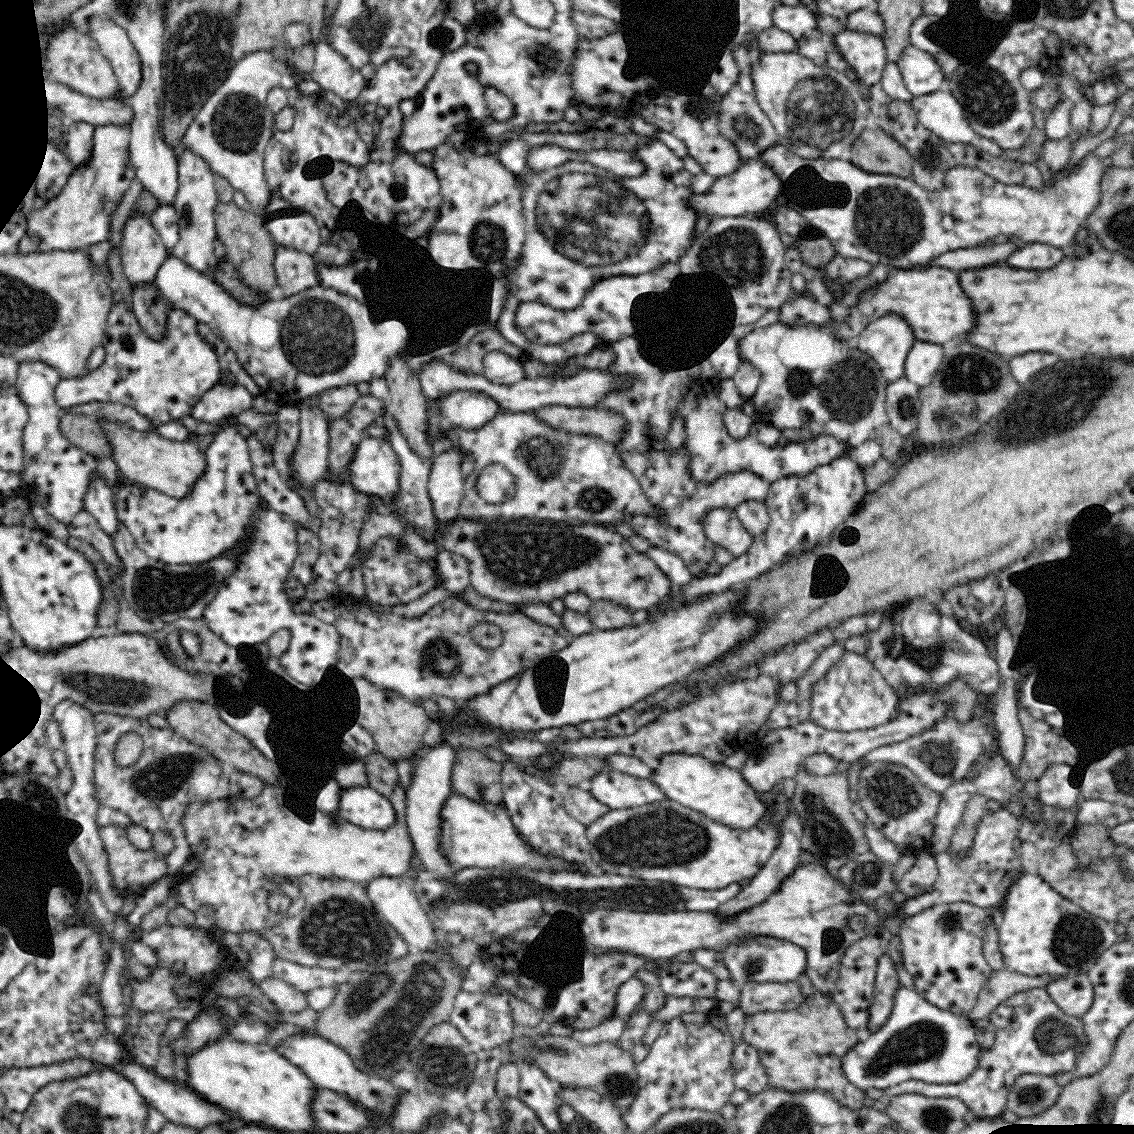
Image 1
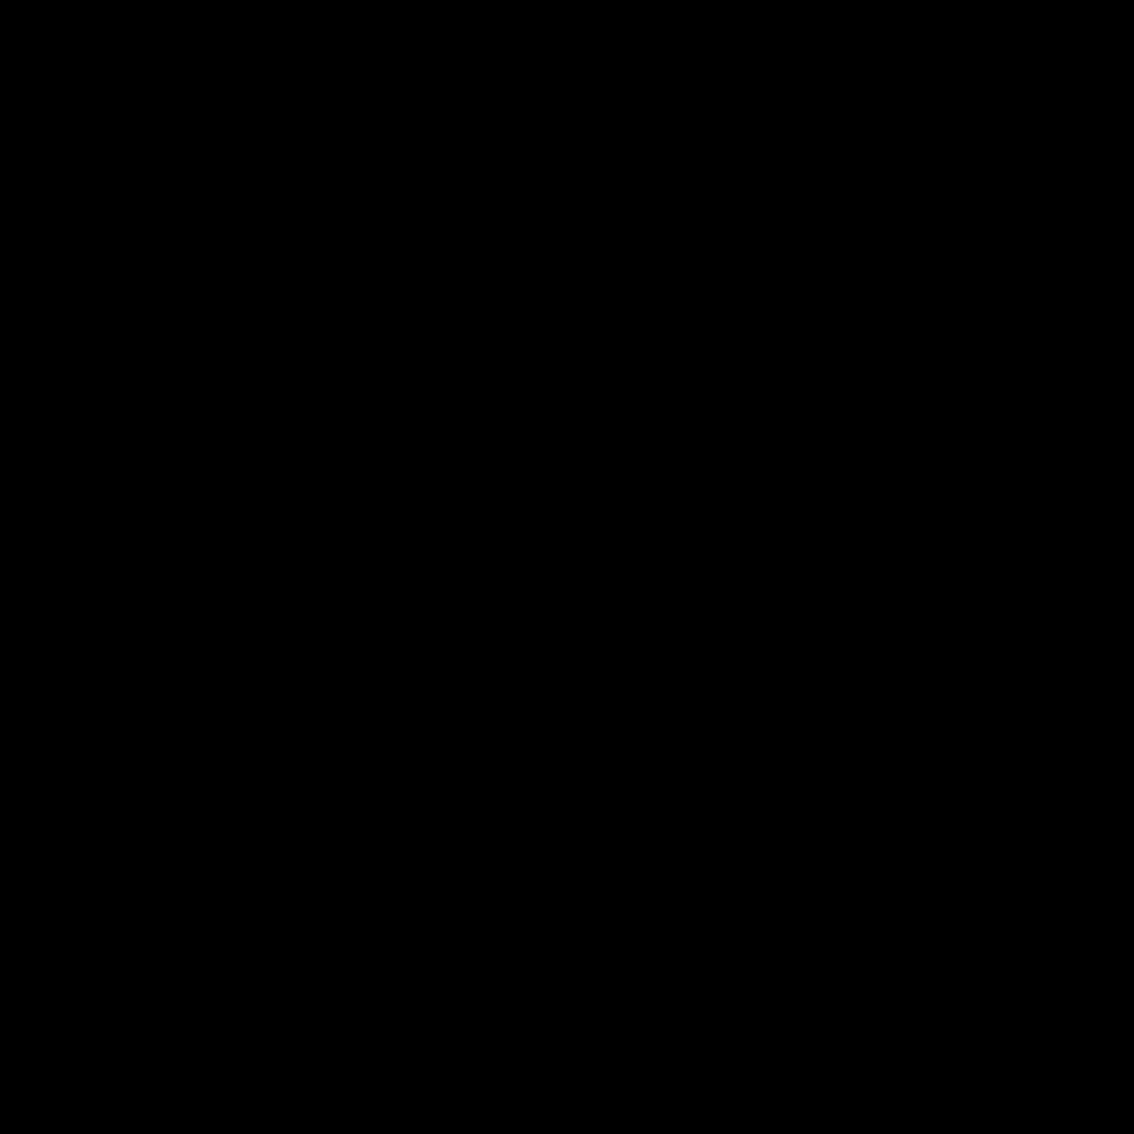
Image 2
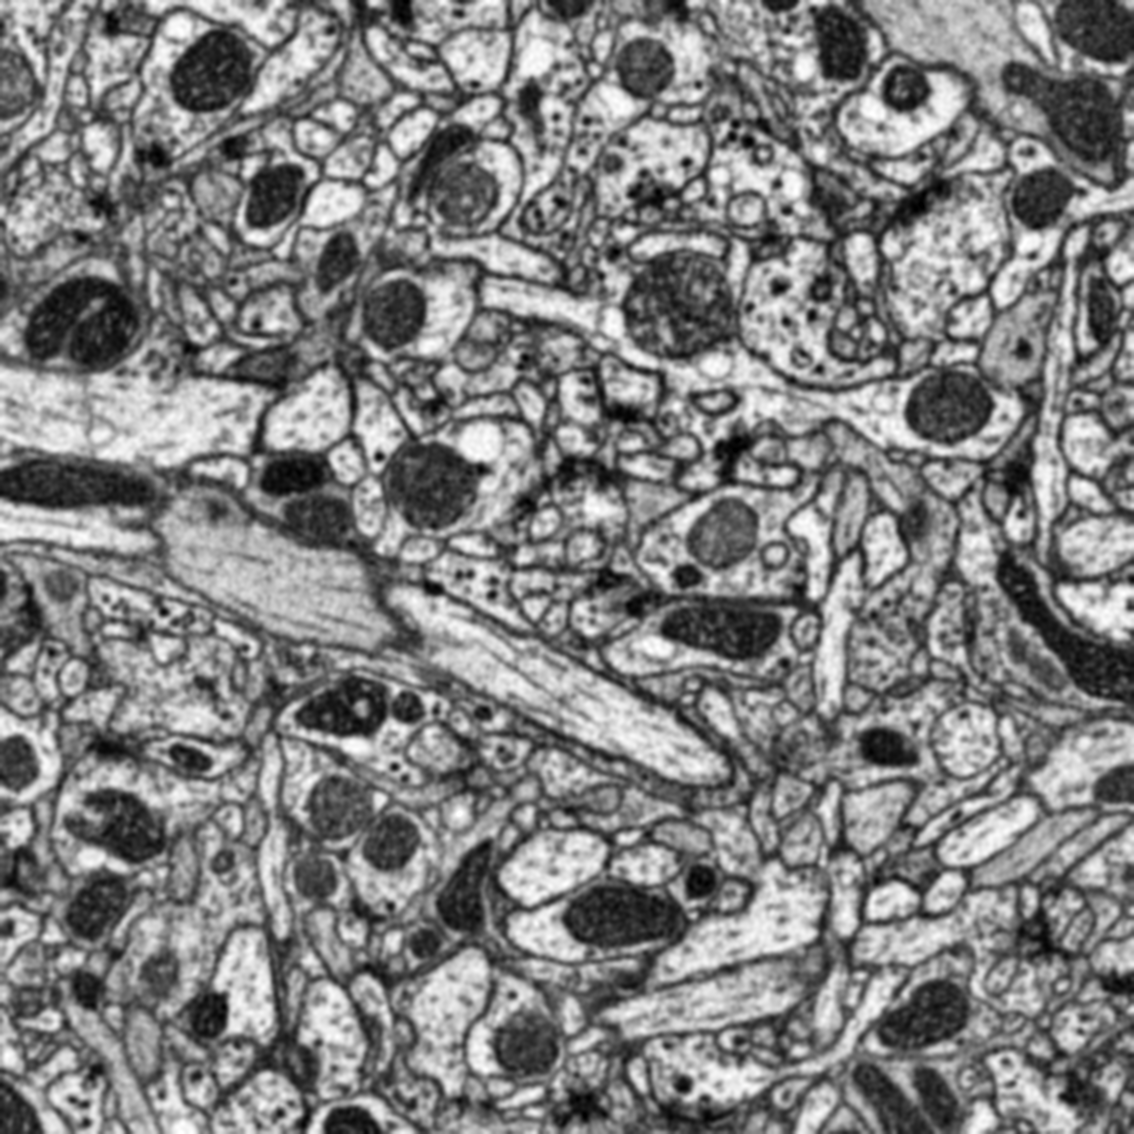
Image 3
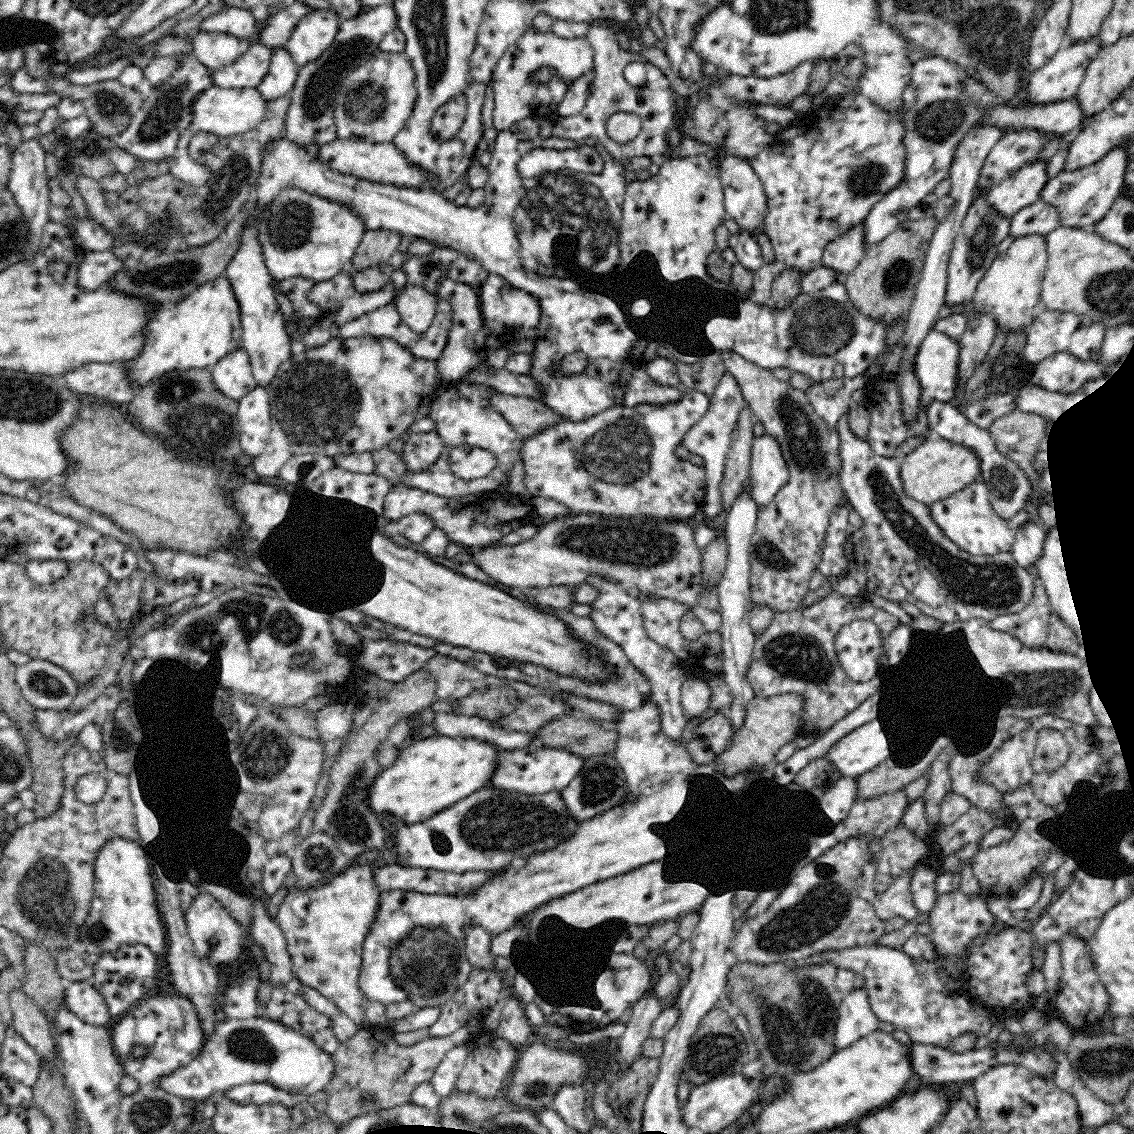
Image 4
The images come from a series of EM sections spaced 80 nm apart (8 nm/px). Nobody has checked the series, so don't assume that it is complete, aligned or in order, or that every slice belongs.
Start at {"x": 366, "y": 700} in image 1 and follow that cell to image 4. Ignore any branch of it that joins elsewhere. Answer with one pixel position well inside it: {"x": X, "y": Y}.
{"x": 770, "y": 723}

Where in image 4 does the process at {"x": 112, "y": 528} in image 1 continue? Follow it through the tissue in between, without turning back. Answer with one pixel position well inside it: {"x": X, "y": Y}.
{"x": 1029, "y": 539}

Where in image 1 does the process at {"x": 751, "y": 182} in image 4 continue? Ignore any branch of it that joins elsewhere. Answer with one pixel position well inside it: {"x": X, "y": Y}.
{"x": 506, "y": 54}

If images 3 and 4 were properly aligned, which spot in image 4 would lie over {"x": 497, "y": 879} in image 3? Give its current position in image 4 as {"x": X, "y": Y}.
{"x": 385, "y": 790}

